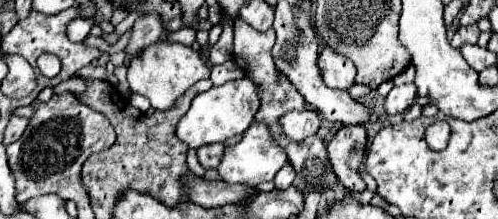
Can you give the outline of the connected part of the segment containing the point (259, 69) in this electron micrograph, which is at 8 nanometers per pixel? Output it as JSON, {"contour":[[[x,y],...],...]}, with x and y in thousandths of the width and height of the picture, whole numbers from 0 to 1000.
{"contour":[[[478,87],[470,96],[470,279],[490,315],[494,352],[506,361],[518,397],[522,425],[522,498],[514,516],[514,553],[534,562],[542,589],[542,616],[554,635],[554,653],[570,680],[570,616],[562,616],[562,571],[558,543],[586,498],[614,498],[614,461],[610,443],[598,425],[598,406],[570,352],[558,342],[554,306],[550,306],[550,269],[546,269],[546,215],[550,215],[554,160],[550,132],[538,132],[530,151],[510,142],[494,96]]]}

